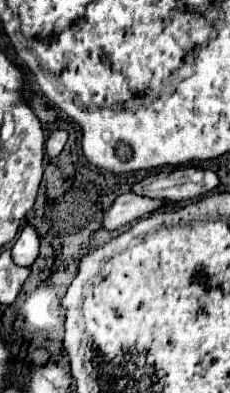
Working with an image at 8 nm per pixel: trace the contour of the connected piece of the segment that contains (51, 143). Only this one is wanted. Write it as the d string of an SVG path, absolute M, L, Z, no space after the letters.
M64 129L54 131L48 137L48 141L46 141L46 153L48 153L48 157L58 157L60 151L62 151L62 147L64 147L64 143L66 143L66 139L68 139L68 131L64 131Z

